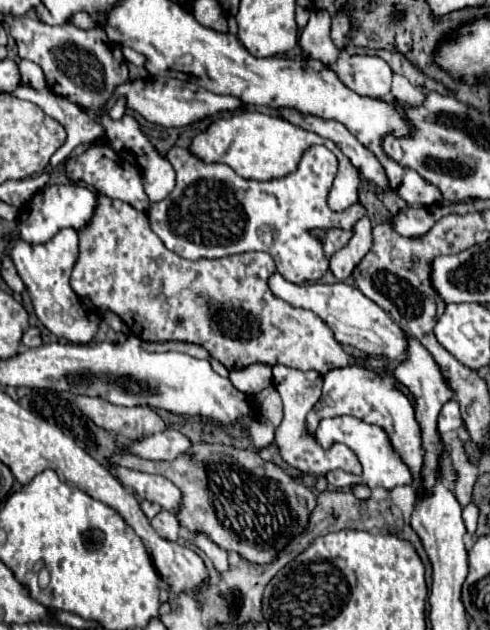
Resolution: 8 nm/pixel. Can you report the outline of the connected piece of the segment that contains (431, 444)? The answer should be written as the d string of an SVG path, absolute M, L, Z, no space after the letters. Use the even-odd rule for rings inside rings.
M407 333L407 359L403 359L403 363L395 365L395 377L397 377L399 383L409 387L409 391L415 395L415 417L421 425L423 445L425 445L425 451L427 451L425 471L423 471L423 487L425 487L425 491L429 491L439 477L437 457L439 457L439 445L441 443L439 443L439 437L437 437L437 415L447 401L455 399L455 391L451 391L451 387L447 385L447 379L445 379L441 367L435 363L433 355L409 333Z

